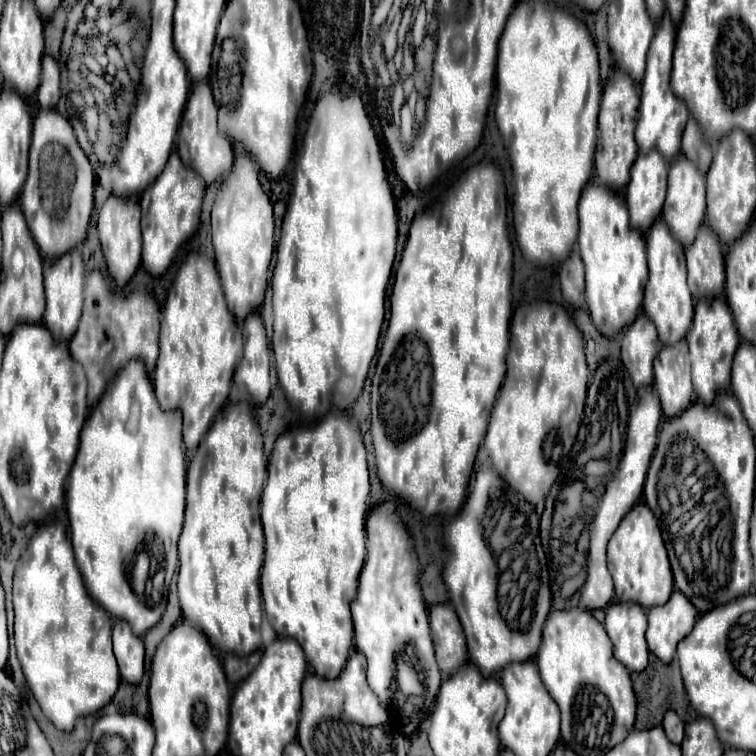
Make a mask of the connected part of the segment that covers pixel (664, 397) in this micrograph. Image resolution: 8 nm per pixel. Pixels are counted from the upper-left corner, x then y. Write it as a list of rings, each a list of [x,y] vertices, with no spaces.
[[[679,340],[673,346],[663,346],[655,358],[655,388],[663,404],[663,414],[675,416],[691,404],[691,364],[687,356],[687,340]]]

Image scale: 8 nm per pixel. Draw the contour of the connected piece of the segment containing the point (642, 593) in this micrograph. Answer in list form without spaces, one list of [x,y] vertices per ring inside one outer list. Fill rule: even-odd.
[[[645,502],[635,504],[635,508],[631,508],[631,512],[627,512],[627,516],[621,520],[611,544],[607,546],[607,562],[615,582],[617,600],[635,600],[637,604],[643,604],[643,608],[665,604],[669,600],[673,592],[671,564],[657,520]]]

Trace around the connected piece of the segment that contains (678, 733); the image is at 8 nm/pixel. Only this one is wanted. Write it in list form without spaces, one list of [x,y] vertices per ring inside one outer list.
[[[667,710],[665,718],[663,718],[663,730],[665,730],[667,738],[671,742],[675,742],[675,744],[681,744],[681,740],[683,740],[683,728],[685,728],[685,724],[677,716],[677,712],[675,710]]]

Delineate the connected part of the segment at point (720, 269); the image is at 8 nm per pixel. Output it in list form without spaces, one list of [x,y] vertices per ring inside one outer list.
[[[701,224],[697,238],[691,246],[685,248],[687,270],[689,270],[689,288],[695,300],[719,296],[723,292],[723,276],[725,276],[725,260],[719,236],[709,228],[709,224]]]

